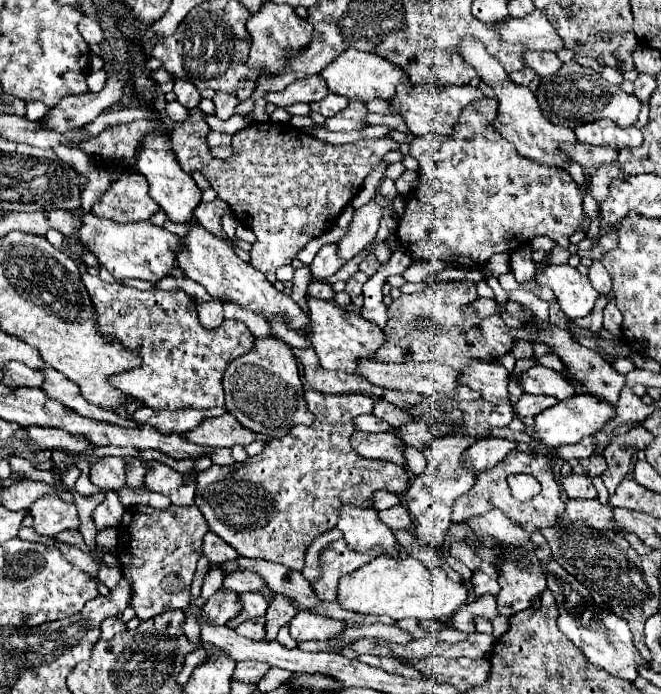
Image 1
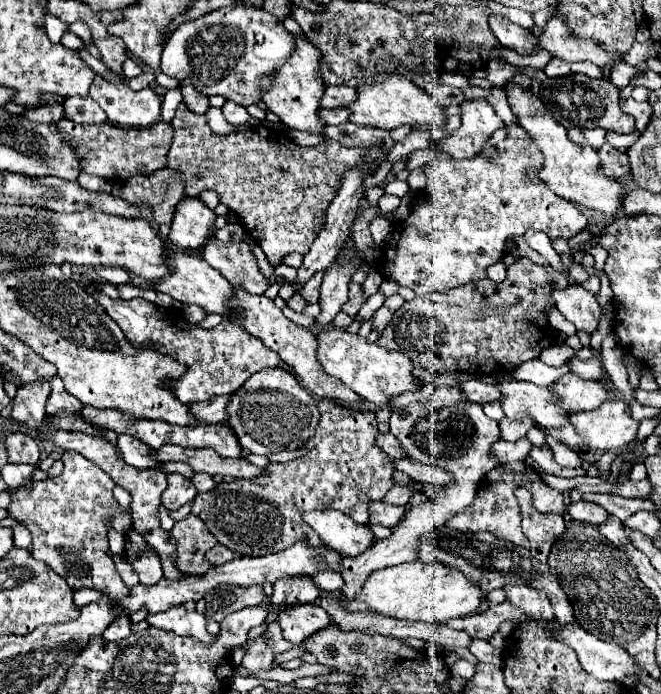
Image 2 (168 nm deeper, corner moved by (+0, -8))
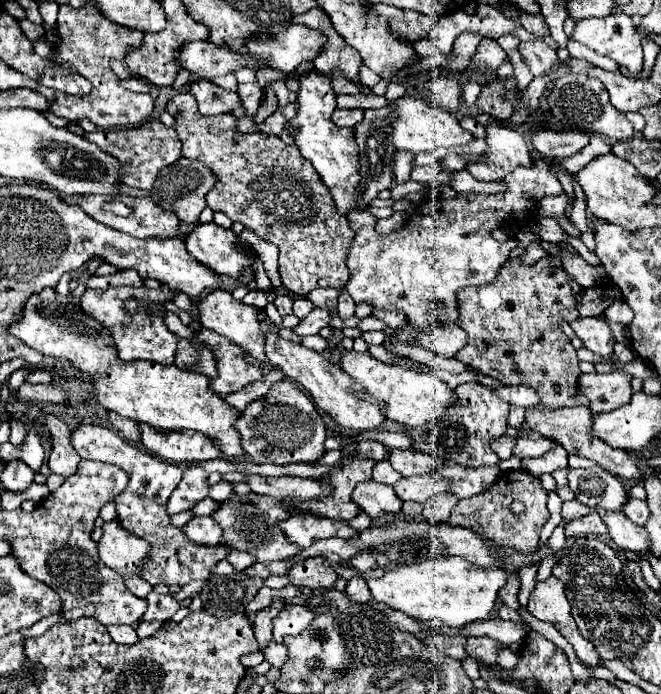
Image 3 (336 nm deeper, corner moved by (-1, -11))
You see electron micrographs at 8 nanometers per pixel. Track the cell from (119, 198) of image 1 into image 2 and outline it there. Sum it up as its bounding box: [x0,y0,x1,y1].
[112,167,186,225]

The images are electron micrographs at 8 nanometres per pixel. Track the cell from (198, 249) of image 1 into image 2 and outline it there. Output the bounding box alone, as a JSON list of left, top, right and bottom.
[230,289,362,405]

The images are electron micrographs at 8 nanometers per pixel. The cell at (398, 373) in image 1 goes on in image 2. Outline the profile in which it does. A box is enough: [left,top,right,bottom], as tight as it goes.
[462,379,500,403]

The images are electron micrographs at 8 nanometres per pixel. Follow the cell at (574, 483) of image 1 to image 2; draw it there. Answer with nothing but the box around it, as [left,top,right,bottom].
[568,501,608,525]

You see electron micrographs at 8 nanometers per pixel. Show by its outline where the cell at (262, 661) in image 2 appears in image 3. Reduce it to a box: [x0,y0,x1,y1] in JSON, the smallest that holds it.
[253,600,285,652]

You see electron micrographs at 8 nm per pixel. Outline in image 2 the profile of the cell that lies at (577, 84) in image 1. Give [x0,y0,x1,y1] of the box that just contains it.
[538,73,636,133]

